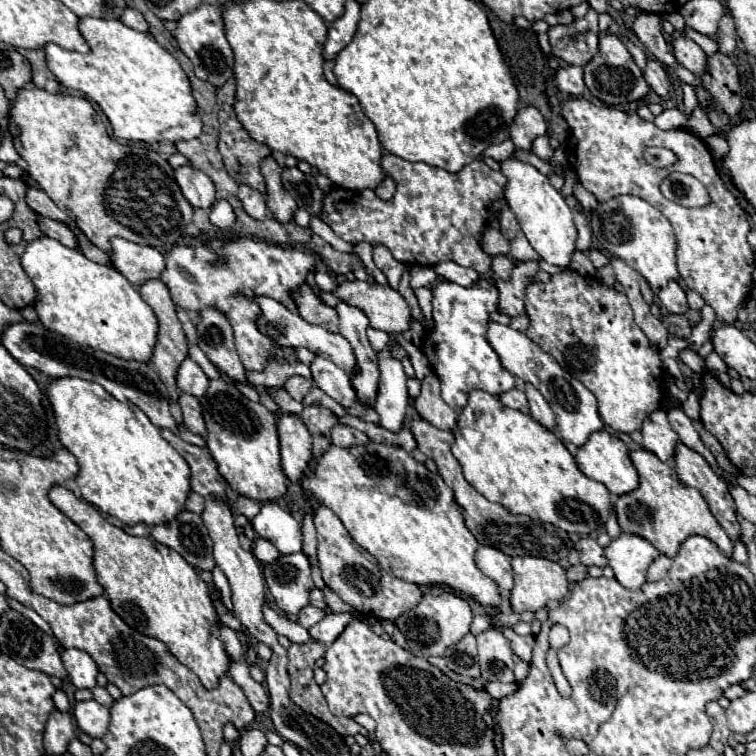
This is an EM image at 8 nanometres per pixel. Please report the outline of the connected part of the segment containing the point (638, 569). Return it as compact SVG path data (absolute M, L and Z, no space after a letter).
M621 533L621 537L613 539L609 547L605 547L605 555L615 571L615 579L625 589L633 591L645 583L647 569L659 551L643 537Z

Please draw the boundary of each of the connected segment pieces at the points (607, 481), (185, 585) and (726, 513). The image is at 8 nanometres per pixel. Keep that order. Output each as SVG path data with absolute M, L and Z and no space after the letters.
M605 429L593 433L593 435L589 437L589 441L587 441L583 447L579 447L575 459L577 459L579 469L581 469L589 479L603 483L613 495L631 493L631 491L637 489L637 485L639 485L639 475L637 475L635 465L631 463L629 449L625 447L625 443L623 443L617 435L611 435L611 433L607 433Z
M63 485L53 487L49 491L49 499L57 509L61 509L73 523L77 523L91 537L95 545L97 579L105 587L105 595L109 597L115 613L139 633L163 641L169 647L169 651L199 677L205 689L215 689L219 685L219 679L227 675L231 667L231 659L227 655L225 643L219 639L219 619L217 619L213 601L209 597L207 583L195 573L195 569L187 565L187 561L177 551L157 543L153 537L133 537L133 535L127 535L123 529L111 525L107 519L101 517L97 507L93 507L91 503L83 499L77 499Z
M681 441L675 447L675 471L681 485L697 487L697 491L703 495L713 517L725 529L729 539L737 541L741 537L741 527L737 523L735 501L729 493L727 483L719 479L719 475L697 451L689 449Z

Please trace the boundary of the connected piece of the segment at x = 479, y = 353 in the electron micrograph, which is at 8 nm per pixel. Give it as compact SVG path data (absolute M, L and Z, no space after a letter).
M485 279L473 287L461 287L443 281L433 287L433 321L435 329L429 331L423 353L429 359L435 375L441 381L441 397L453 409L463 409L471 391L481 389L495 397L515 387L515 377L503 369L497 353L485 339L489 313L497 311L497 289Z

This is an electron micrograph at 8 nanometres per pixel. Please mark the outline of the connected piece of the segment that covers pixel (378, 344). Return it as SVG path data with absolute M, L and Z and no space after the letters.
M369 327L369 329L367 329L367 337L369 337L369 341L371 341L371 345L373 345L373 349L375 349L375 351L383 349L383 345L387 345L387 341L391 339L385 331L375 331L373 327Z

